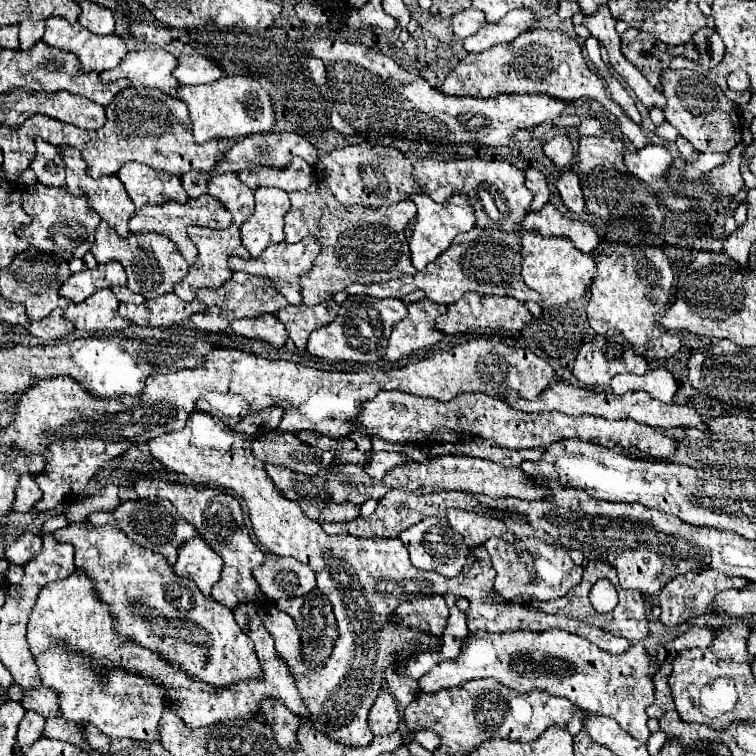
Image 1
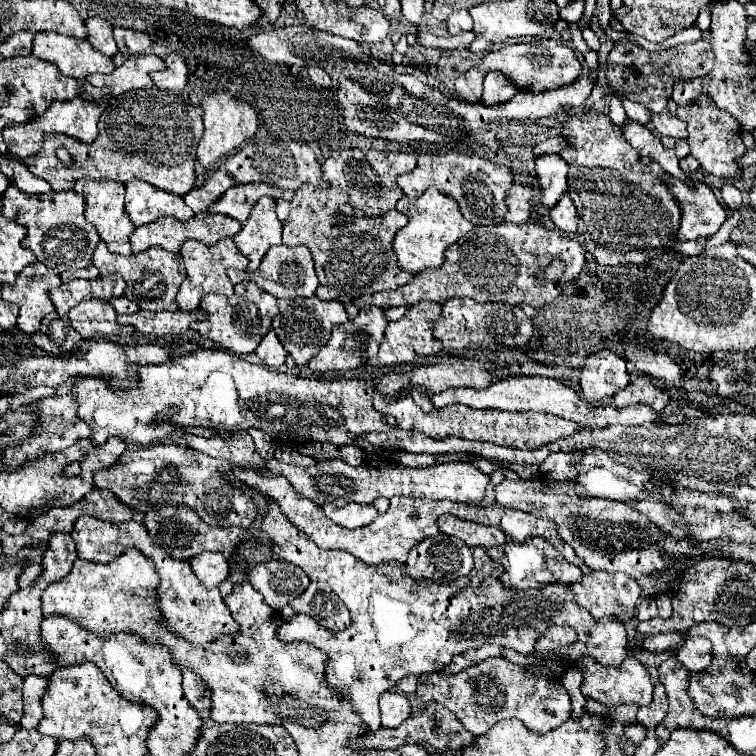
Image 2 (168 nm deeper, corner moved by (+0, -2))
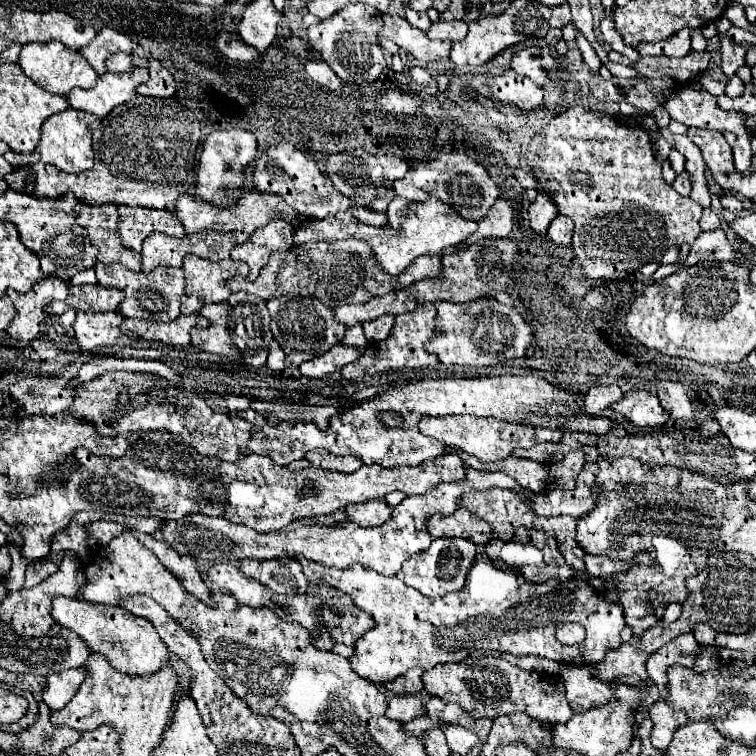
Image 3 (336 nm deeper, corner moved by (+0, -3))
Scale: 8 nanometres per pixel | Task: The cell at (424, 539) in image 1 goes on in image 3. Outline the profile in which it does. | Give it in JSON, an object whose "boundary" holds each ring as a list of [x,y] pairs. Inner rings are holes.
{"boundary":[[[463,537],[433,539],[433,543],[427,551],[423,551],[421,555],[405,561],[405,565],[401,569],[403,581],[409,587],[421,591],[427,597],[443,597],[445,593],[461,591],[463,583],[465,583],[465,577],[467,577],[467,571],[473,565],[473,559],[475,559],[477,551],[479,551],[477,545],[469,539],[463,539]]]}

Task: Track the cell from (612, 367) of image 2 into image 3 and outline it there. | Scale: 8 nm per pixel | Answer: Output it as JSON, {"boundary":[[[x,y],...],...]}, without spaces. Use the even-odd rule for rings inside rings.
{"boundary":[[[605,385],[605,387],[591,387],[585,395],[585,413],[589,415],[601,415],[611,403],[621,401],[623,391],[617,385]]]}

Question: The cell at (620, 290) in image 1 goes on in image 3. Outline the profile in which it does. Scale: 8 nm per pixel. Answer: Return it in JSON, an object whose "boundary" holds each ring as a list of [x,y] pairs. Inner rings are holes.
{"boundary":[[[657,381],[655,391],[661,399],[661,405],[671,413],[673,419],[683,419],[683,421],[693,421],[693,407],[687,397],[687,389],[681,383],[671,383],[671,381]]]}

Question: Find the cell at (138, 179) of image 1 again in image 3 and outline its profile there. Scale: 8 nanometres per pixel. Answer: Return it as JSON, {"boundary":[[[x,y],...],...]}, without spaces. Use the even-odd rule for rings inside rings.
{"boundary":[[[119,205],[119,221],[117,221],[117,233],[121,239],[121,245],[127,249],[141,253],[141,245],[149,233],[165,233],[171,237],[185,237],[185,229],[177,217],[163,209],[143,209],[143,207],[127,207]]]}

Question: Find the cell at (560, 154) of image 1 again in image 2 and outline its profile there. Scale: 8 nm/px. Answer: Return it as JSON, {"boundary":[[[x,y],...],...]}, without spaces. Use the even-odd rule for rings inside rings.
{"boundary":[[[543,154],[535,160],[537,166],[537,180],[543,188],[541,202],[551,208],[559,202],[563,192],[567,192],[567,170],[569,166],[561,160],[559,154]]]}

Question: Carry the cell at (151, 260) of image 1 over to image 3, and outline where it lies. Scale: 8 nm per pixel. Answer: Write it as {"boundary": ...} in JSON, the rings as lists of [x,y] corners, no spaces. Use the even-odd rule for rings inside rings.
{"boundary":[[[95,265],[97,283],[109,289],[121,289],[125,299],[119,305],[119,313],[123,317],[137,317],[137,319],[151,319],[157,323],[169,323],[179,317],[181,295],[185,289],[185,277],[181,269],[173,267],[157,267],[153,273],[131,273],[123,265]]]}

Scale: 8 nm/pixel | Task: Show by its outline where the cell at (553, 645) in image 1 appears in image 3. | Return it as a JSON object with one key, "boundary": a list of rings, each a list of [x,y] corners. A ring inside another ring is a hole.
{"boundary":[[[565,623],[557,629],[557,639],[561,643],[577,643],[577,637],[585,637],[585,629],[577,623]]]}

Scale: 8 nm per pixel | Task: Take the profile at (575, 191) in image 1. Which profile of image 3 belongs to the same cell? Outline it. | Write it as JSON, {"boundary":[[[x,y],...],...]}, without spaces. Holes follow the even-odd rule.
{"boundary":[[[557,215],[549,225],[547,237],[549,237],[549,241],[553,241],[559,247],[569,247],[571,237],[573,237],[573,221],[565,215]]]}

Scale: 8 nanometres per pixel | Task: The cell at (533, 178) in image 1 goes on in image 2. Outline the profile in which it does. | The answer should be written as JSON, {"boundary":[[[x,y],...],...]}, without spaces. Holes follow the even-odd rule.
{"boundary":[[[513,184],[513,188],[507,194],[507,206],[509,206],[509,212],[505,216],[507,222],[515,224],[529,222],[533,212],[533,188],[525,184]]]}

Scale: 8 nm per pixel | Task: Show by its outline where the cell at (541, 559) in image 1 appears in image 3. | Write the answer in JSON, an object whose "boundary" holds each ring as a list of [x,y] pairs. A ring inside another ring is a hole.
{"boundary":[[[517,529],[511,541],[503,541],[497,538],[492,539],[489,545],[486,545],[485,553],[496,567],[517,570],[531,583],[545,583],[547,579],[553,579],[553,577],[557,577],[557,581],[565,581],[565,579],[573,577],[573,569],[569,565],[557,563],[557,569],[555,569],[555,567],[551,567],[547,563],[547,561],[563,559],[563,555],[559,553],[559,547],[557,547],[557,539],[553,537],[553,533],[547,533],[547,531]]]}

